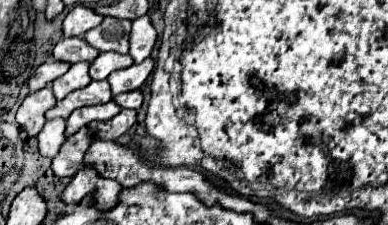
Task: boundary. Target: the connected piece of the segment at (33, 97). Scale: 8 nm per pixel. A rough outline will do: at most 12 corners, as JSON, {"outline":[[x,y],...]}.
{"outline":[[50,86],[32,92],[18,108],[16,122],[36,136],[44,112],[56,104]]}

